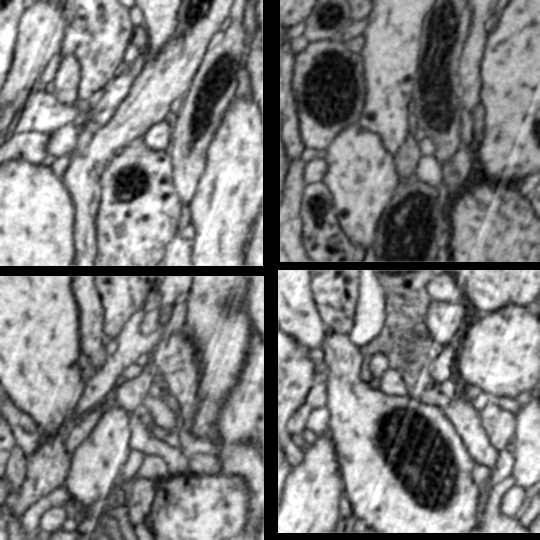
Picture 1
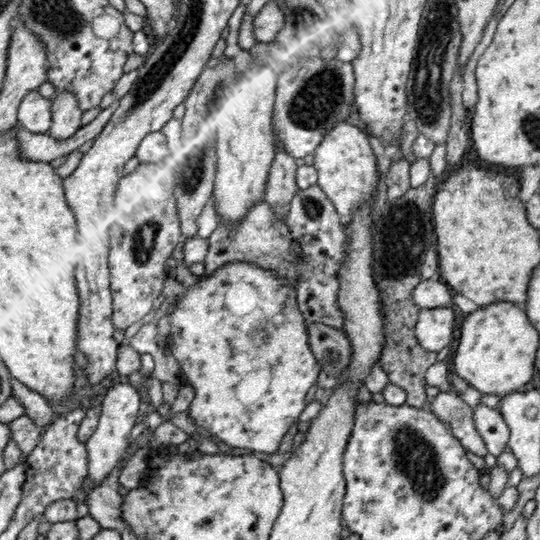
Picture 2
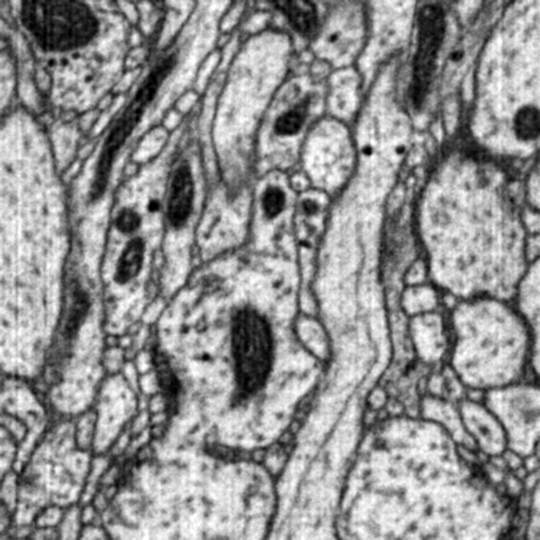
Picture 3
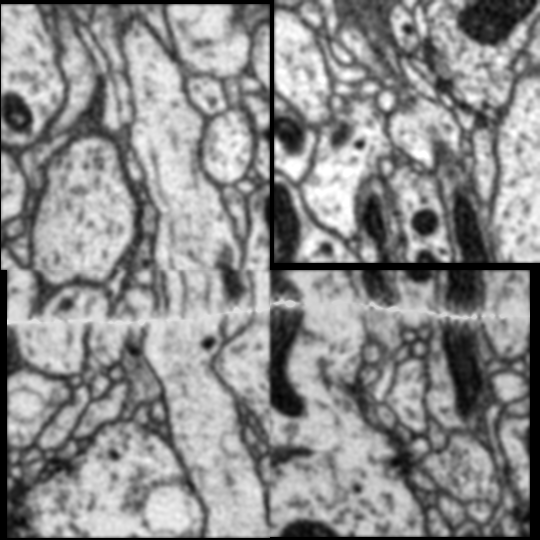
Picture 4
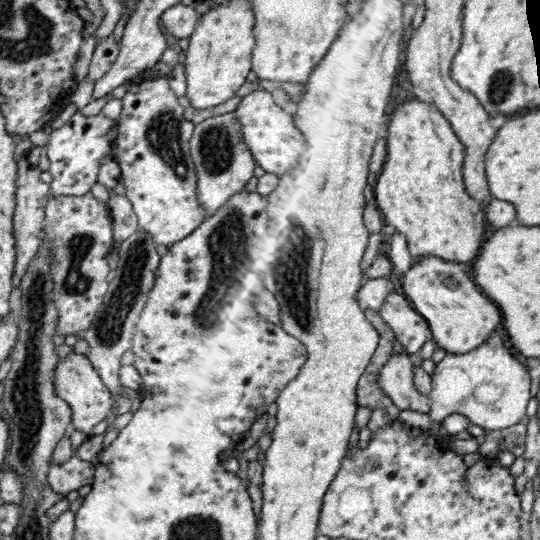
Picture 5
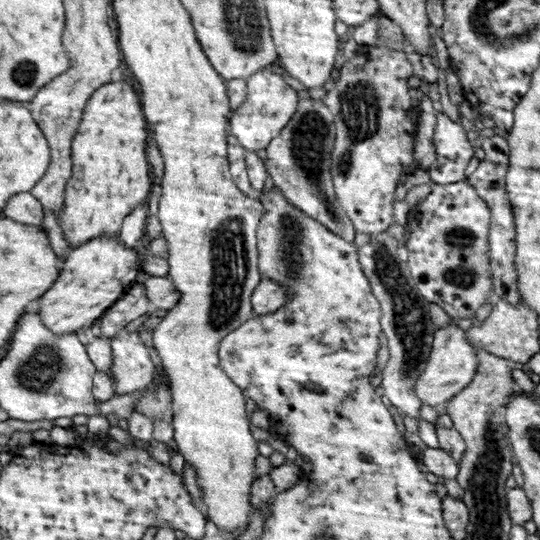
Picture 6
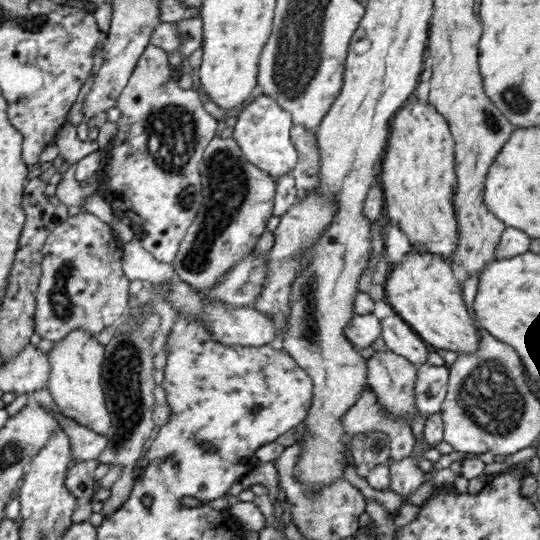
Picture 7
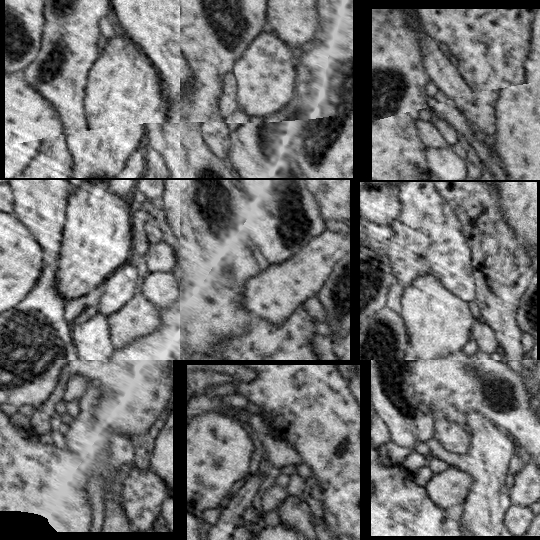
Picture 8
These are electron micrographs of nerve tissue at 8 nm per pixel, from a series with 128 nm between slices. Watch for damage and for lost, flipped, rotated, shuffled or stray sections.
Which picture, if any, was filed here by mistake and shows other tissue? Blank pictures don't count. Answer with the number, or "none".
none

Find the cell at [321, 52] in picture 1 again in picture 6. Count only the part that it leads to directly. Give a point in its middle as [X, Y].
[299, 160]

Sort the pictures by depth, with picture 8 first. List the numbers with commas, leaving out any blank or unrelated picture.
8, 7, 6, 5, 4, 3, 2, 1

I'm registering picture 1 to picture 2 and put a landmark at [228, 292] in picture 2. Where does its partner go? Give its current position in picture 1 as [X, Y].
[217, 302]

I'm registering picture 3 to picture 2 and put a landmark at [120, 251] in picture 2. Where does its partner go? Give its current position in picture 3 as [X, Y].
[116, 255]

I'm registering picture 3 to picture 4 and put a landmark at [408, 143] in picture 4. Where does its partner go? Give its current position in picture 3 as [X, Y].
[140, 151]

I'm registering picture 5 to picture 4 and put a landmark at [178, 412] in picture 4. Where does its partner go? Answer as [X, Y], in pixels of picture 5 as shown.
[341, 403]

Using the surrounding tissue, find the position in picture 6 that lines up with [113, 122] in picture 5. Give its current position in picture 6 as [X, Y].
[407, 110]

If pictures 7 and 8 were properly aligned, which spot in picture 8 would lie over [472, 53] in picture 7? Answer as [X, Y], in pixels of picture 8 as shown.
[62, 6]

